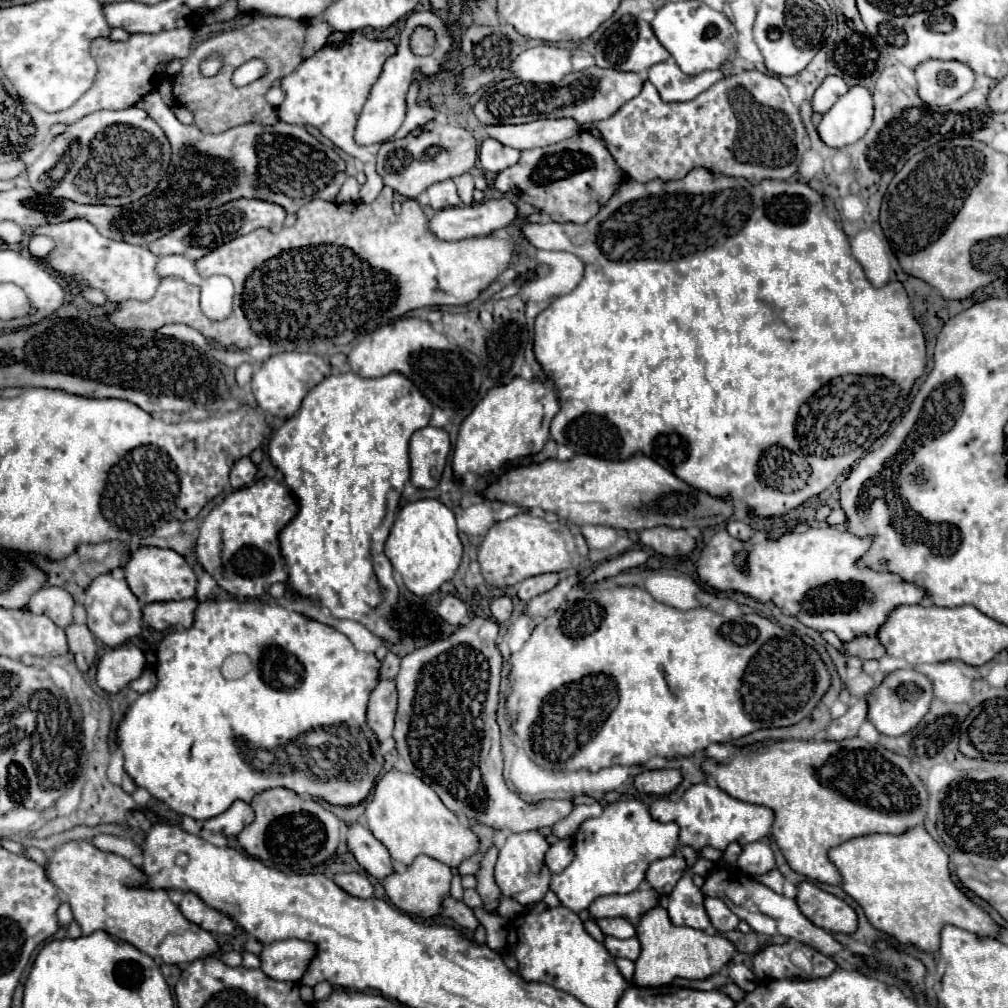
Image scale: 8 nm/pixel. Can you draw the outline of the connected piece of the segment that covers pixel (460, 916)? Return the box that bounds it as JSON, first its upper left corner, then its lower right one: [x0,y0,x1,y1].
[442,897,480,931]

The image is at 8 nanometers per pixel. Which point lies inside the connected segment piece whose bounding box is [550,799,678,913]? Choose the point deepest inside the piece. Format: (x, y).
(613, 852)

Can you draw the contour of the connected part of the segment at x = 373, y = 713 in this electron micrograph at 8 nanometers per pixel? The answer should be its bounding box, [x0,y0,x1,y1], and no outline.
[368,679,398,761]

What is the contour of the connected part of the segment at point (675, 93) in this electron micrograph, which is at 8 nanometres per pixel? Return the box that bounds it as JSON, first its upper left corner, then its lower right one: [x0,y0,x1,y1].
[648,59,724,101]

